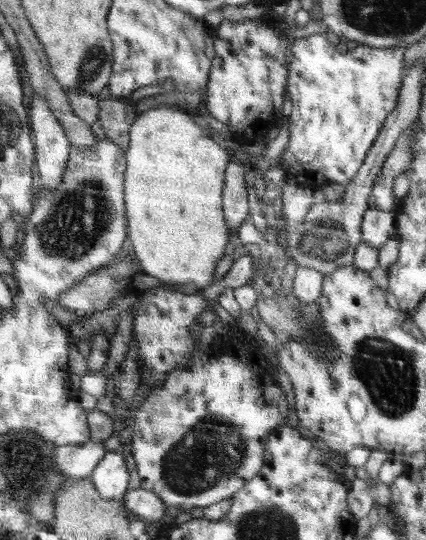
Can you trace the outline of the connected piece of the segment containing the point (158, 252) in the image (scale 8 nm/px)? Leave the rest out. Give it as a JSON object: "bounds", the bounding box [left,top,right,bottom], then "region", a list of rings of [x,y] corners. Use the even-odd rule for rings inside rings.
{"bounds":[125,106,230,289],"region":[[[159,106],[140,113],[133,122],[129,138],[128,170],[125,177],[125,211],[129,221],[131,250],[144,273],[161,282],[193,282],[204,289],[215,282],[213,270],[225,254],[229,242],[227,219],[224,215],[223,180],[230,156],[219,144],[207,138],[197,122],[175,106]]]}

